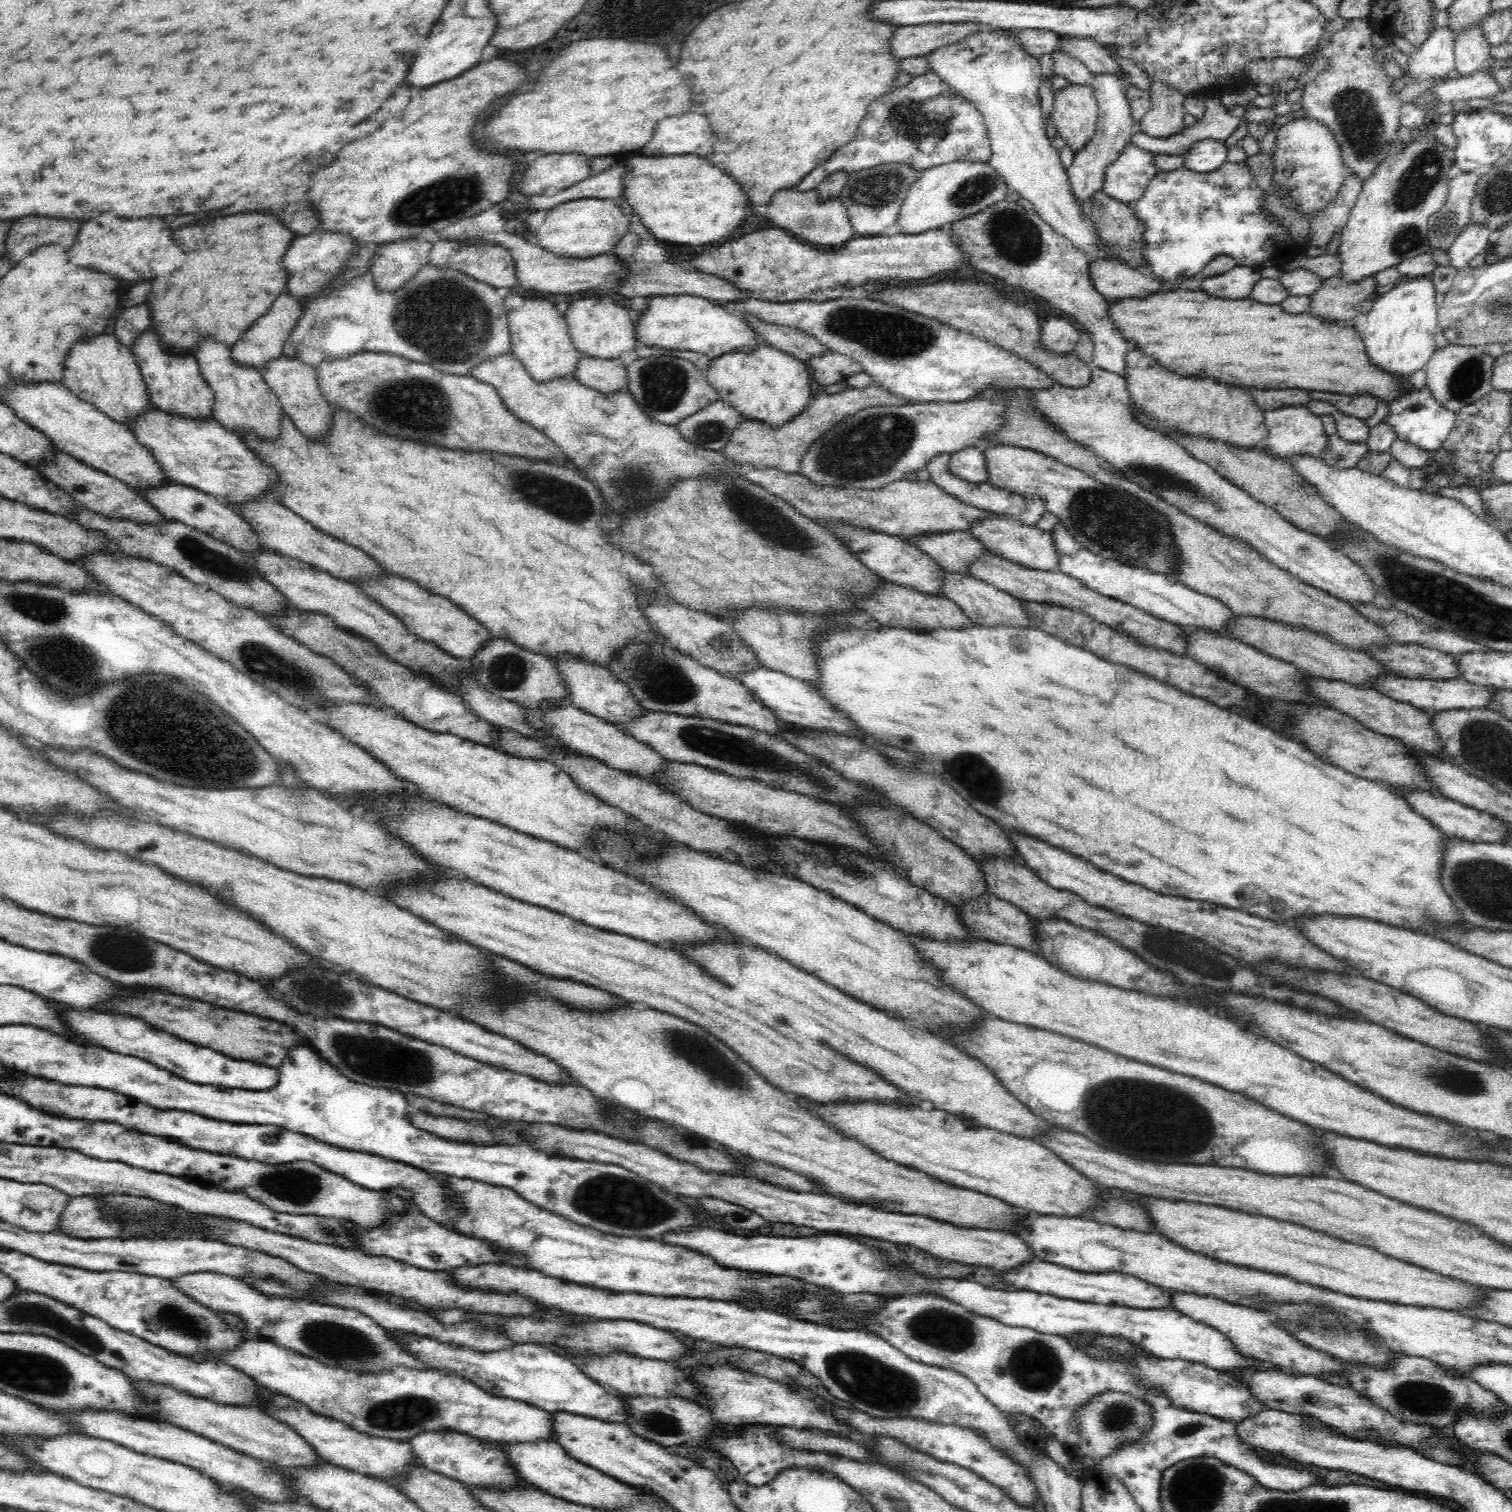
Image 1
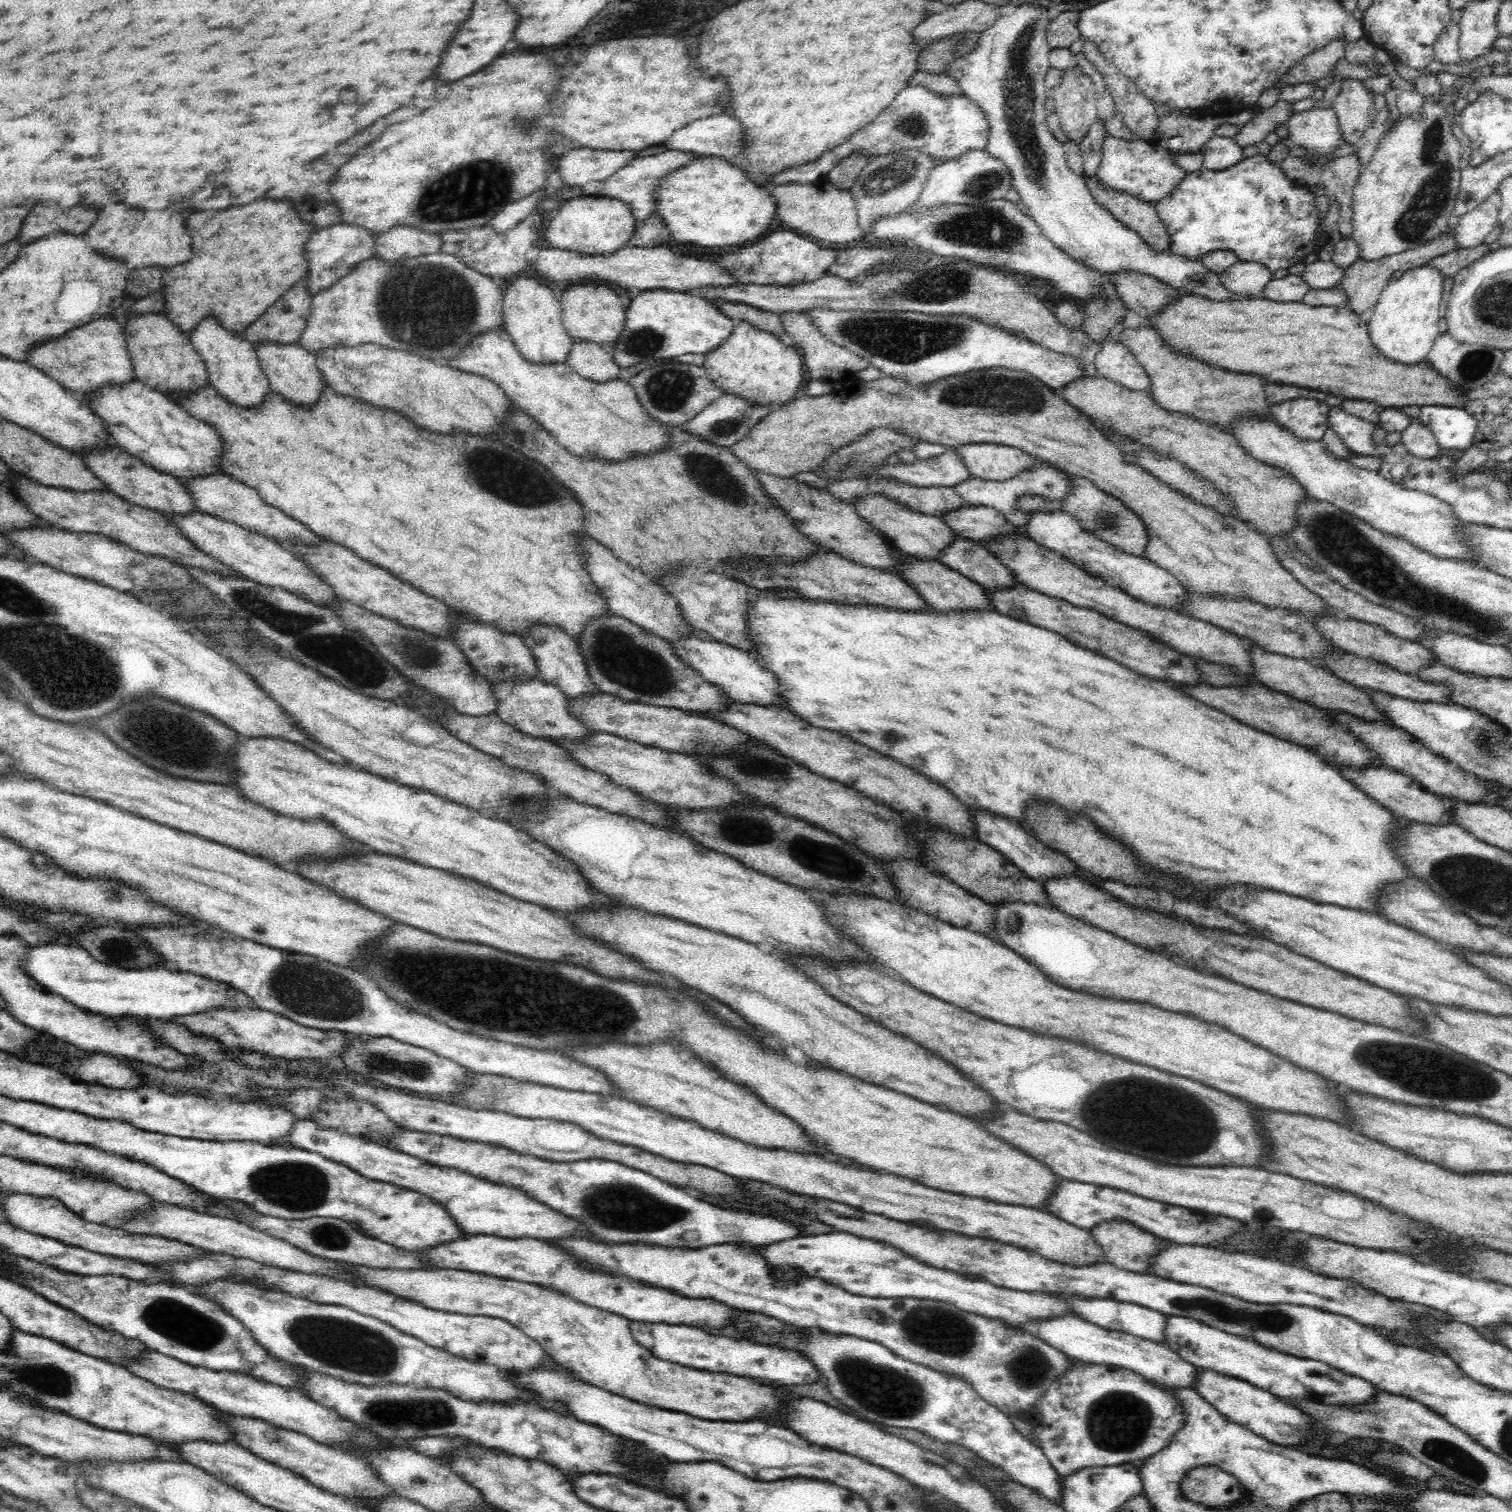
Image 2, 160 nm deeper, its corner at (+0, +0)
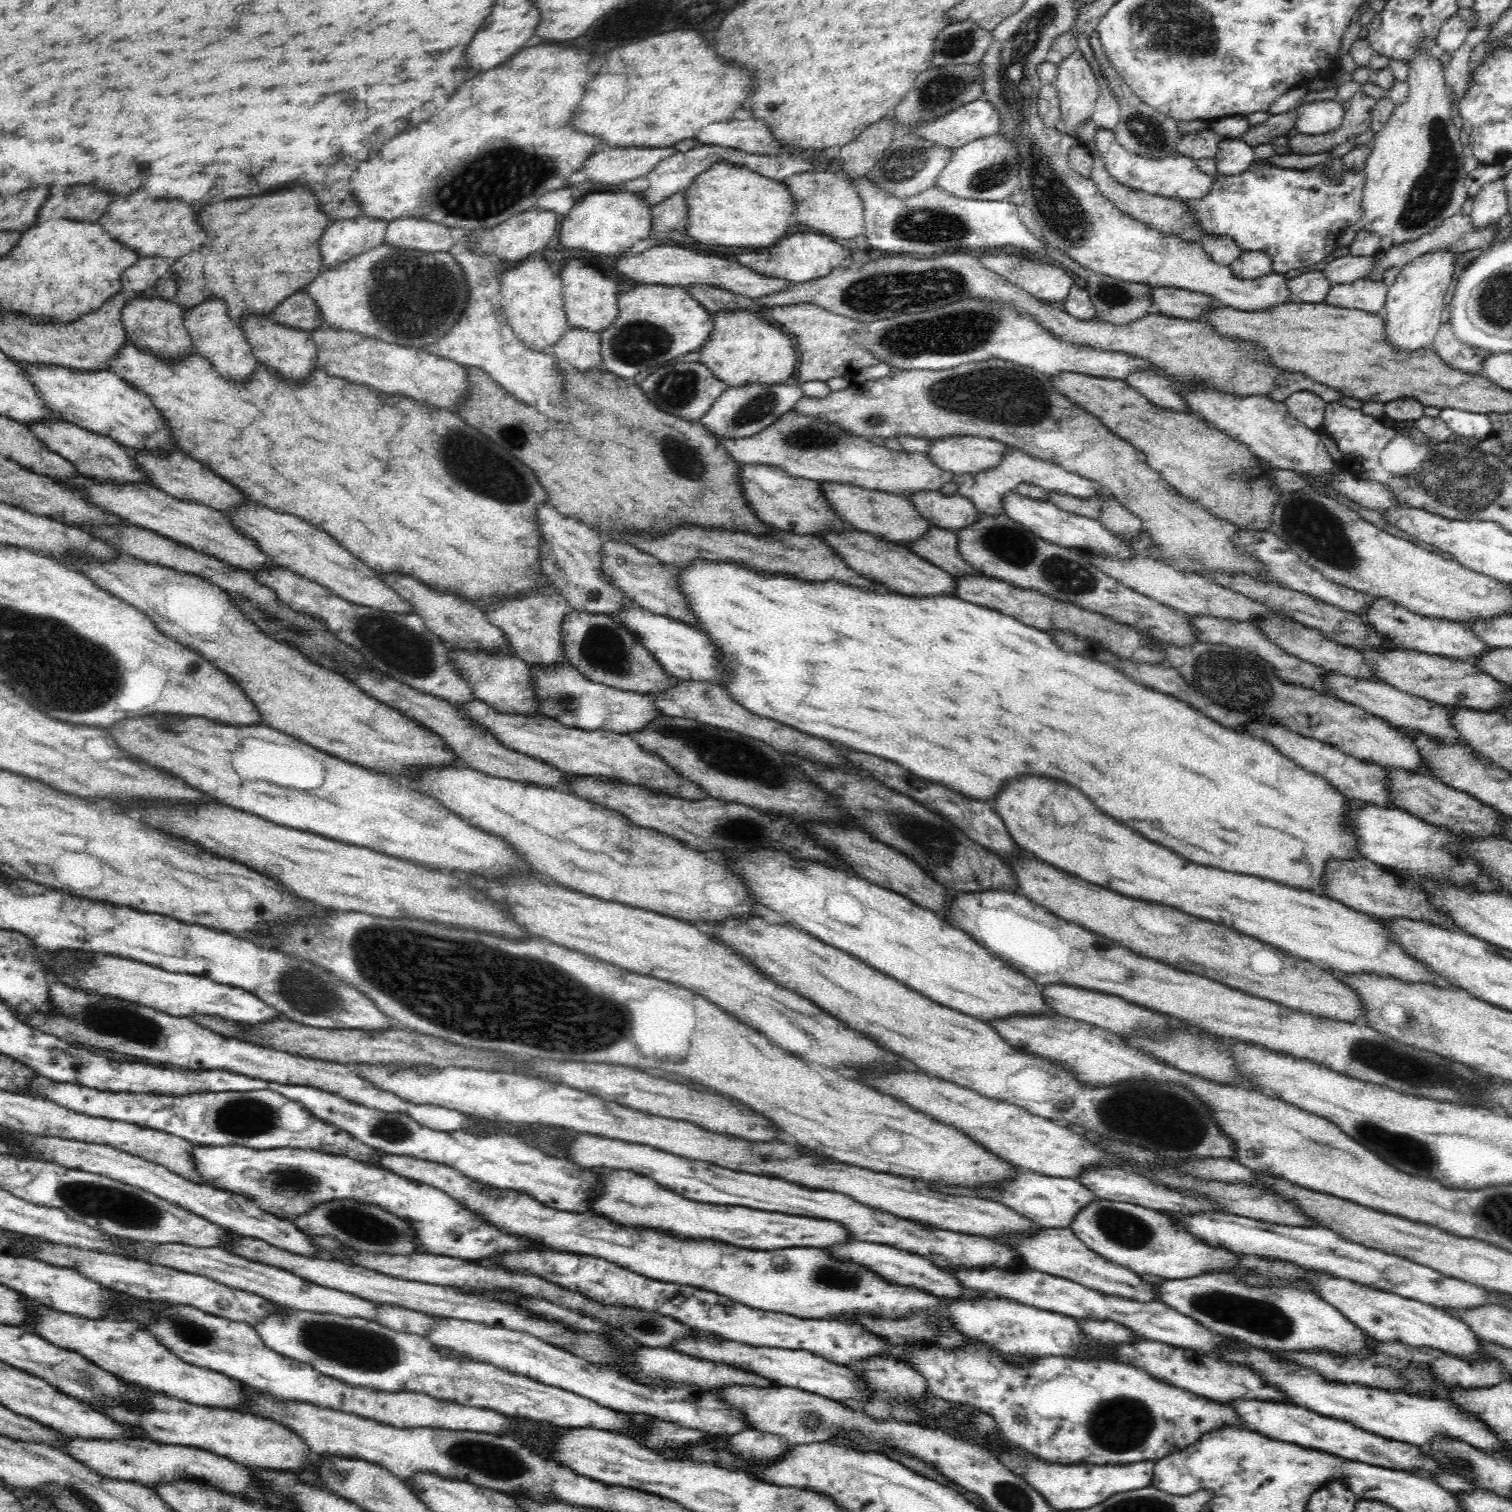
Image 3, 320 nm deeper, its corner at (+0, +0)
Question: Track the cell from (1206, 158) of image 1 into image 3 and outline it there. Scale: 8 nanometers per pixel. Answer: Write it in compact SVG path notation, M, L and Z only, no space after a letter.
M1225 140L1218 144L1218 154L1215 156L1217 172L1227 177L1245 173L1255 162L1254 149L1242 140Z

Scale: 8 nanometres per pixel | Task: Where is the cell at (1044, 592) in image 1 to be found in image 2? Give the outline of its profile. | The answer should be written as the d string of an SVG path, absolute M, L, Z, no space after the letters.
M955 535L954 541L940 552L936 560L985 589L1016 585L1011 571L971 539Z

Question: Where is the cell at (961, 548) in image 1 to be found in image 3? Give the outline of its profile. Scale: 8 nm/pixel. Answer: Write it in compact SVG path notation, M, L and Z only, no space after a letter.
M820 481L816 483L822 489L822 495L826 497L830 509L834 509L834 515L838 515L850 527L870 532L884 541L897 545L913 542L921 538L930 525L905 496L880 490L868 490L846 482Z

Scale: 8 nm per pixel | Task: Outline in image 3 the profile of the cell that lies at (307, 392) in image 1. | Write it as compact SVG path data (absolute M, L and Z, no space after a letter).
M250 312L242 314L237 319L240 328L244 332L247 343L250 345L259 364L270 370L274 370L281 376L288 378L308 378L310 370L318 366L318 349L312 340L310 332L298 328L290 328L281 322L276 322L270 312Z

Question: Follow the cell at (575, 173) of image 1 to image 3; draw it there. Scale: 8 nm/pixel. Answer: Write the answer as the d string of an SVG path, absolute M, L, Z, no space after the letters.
M638 146L615 147L595 152L583 164L583 172L592 182L619 187L628 180L645 177L658 163L670 158L678 150L675 147L640 148Z

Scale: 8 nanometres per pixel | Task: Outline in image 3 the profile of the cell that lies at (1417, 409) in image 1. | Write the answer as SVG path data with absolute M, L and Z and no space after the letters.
M1441 409L1439 417L1453 429L1454 438L1479 443L1489 438L1493 426L1489 416L1460 409Z

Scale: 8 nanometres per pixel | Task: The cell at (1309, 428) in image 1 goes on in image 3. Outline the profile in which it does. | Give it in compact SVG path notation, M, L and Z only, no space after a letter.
M1309 390L1298 391L1291 394L1284 403L1289 413L1306 428L1316 430L1321 427L1327 402L1318 398L1317 394Z

